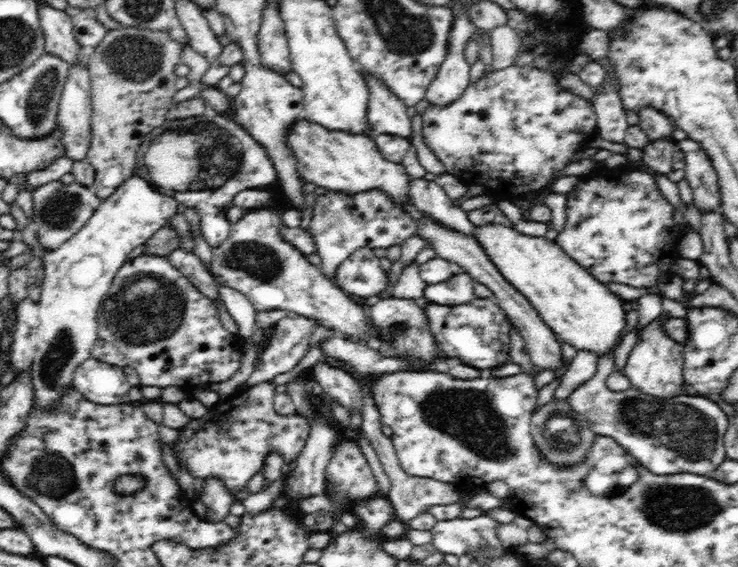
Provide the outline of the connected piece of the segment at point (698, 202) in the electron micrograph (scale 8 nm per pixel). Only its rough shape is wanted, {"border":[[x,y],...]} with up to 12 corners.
{"border":[[693,140],[683,152],[685,179],[700,212],[721,212],[717,174]]}

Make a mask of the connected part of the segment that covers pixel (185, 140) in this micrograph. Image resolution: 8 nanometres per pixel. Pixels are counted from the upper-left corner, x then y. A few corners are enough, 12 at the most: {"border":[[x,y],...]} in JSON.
{"border":[[231,116],[174,120],[136,176],[195,208],[208,245],[234,197],[278,183]]}

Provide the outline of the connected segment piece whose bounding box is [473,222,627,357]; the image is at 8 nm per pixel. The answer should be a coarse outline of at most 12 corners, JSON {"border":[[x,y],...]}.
{"border":[[473,237],[556,336],[598,357],[624,302],[546,237]]}

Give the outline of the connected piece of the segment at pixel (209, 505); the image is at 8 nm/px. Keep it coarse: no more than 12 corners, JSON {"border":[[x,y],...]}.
{"border":[[206,478],[197,495],[205,520],[222,522],[234,494],[217,478]]}

